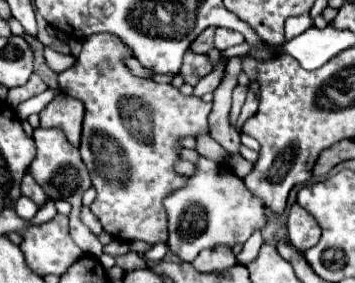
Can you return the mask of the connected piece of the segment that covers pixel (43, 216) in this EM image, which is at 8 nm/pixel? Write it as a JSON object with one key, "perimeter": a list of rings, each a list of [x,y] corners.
{"perimeter":[[[48,199],[44,206],[39,208],[36,216],[30,221],[30,223],[34,225],[41,225],[53,219],[57,214],[57,210],[54,204],[55,201],[53,199]]]}

